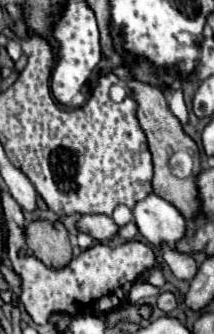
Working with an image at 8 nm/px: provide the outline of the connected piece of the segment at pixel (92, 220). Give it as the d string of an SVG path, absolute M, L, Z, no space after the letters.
M83 215L77 223L79 231L89 233L93 239L97 241L111 241L113 237L117 237L119 227L115 225L115 221L109 215Z

